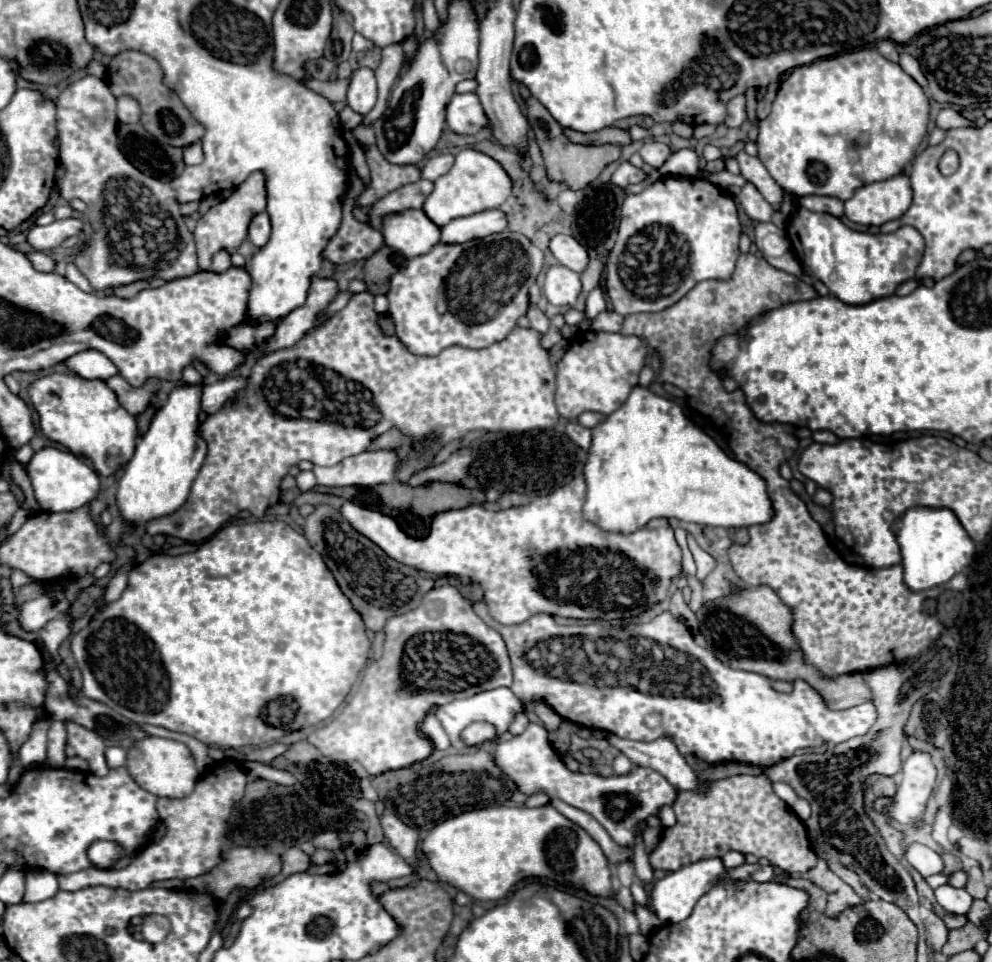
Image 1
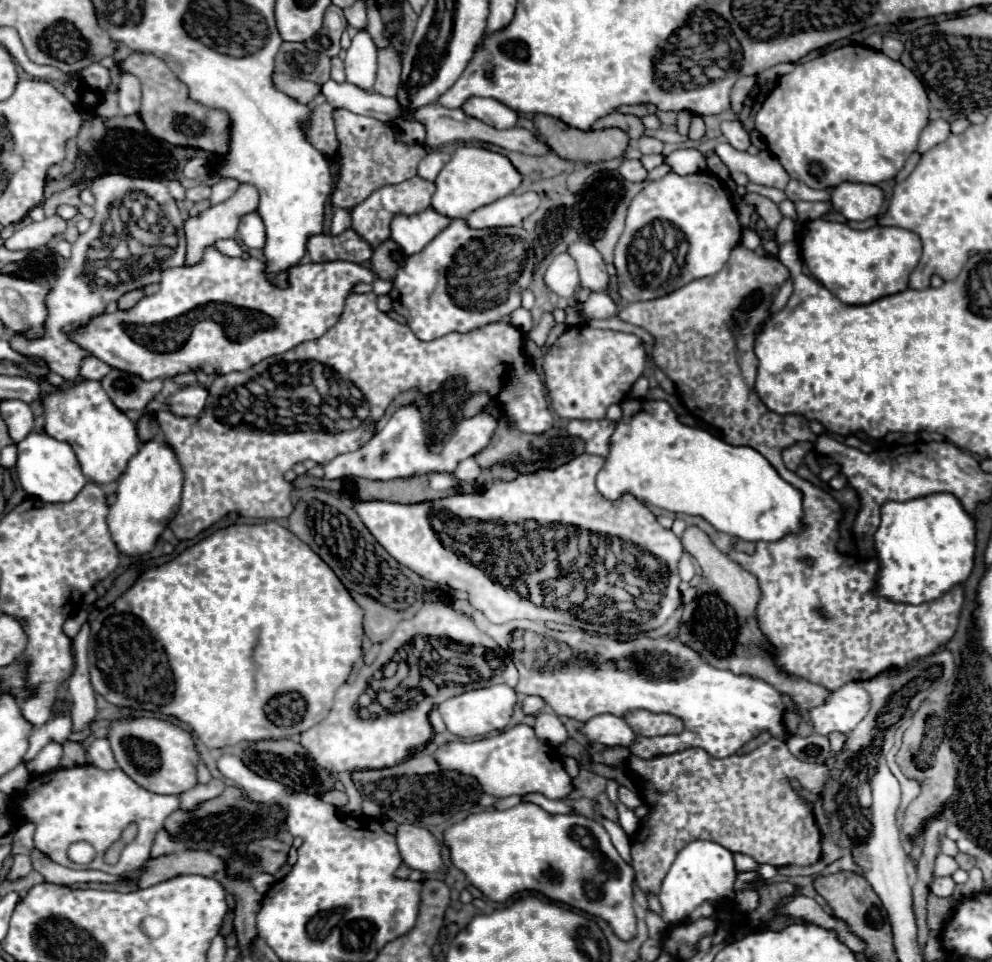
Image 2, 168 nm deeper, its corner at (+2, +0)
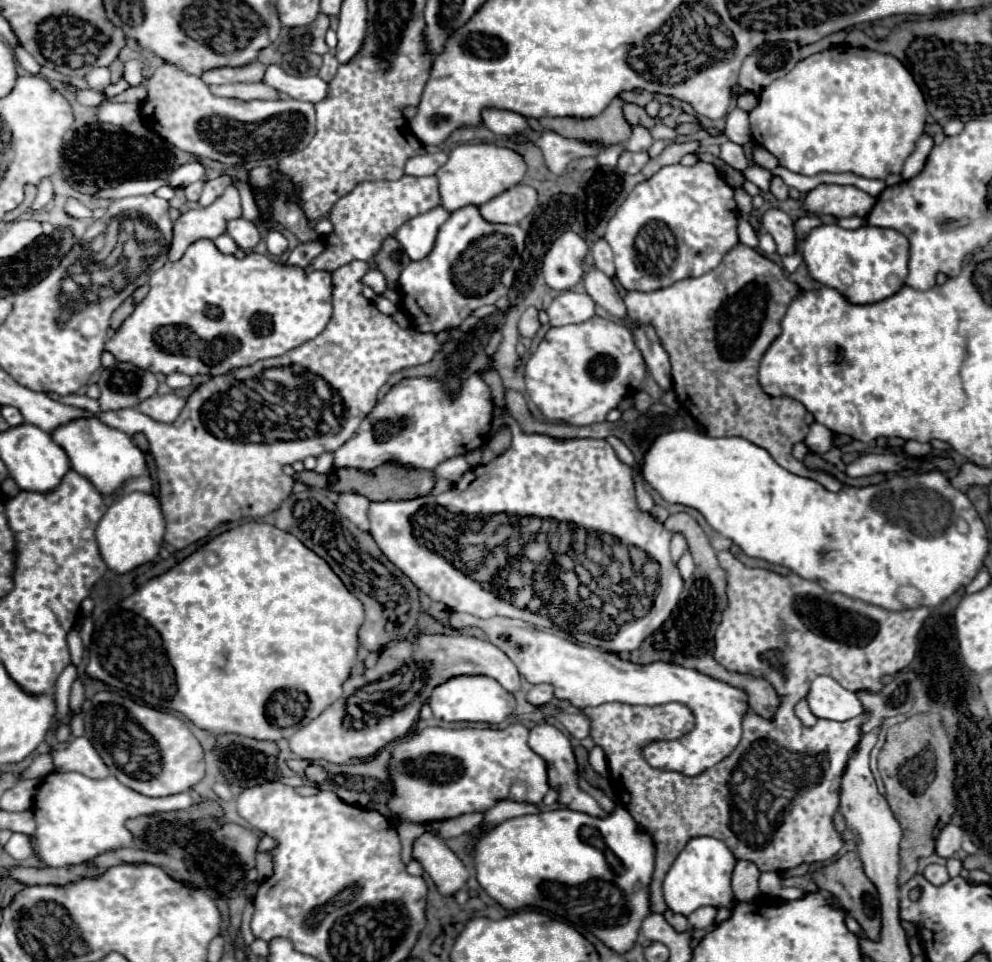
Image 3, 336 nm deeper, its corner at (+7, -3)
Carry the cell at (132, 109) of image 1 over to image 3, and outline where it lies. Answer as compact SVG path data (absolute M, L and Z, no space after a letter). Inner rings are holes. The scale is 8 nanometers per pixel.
M127 61L123 79L129 83L129 87L139 87L143 83L143 61Z

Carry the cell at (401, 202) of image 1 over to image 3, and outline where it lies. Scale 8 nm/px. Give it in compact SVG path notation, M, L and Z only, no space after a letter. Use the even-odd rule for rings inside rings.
M405 175L397 181L367 181L357 185L349 195L341 197L331 209L333 233L325 237L325 251L311 261L307 271L325 269L335 271L355 259L369 261L379 251L381 243L391 237L405 221L421 215L439 205L439 191L435 177L411 177Z

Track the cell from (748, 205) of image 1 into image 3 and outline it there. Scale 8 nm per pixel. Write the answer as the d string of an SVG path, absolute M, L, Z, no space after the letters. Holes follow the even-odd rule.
M769 209L763 215L763 227L769 231L777 243L779 255L789 255L795 251L795 231L791 227L791 217L781 209Z

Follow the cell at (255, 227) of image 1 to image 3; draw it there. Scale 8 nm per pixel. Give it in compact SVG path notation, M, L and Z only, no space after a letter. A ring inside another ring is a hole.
M243 217L229 221L229 225L227 225L227 235L231 235L233 241L235 241L243 251L253 249L253 247L261 241L261 235L259 235L257 225L255 225L253 221L243 219Z

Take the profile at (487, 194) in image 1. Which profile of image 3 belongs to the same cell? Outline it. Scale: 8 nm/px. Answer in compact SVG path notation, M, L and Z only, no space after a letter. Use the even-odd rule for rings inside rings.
M479 143L479 145L459 145L449 153L449 161L439 167L437 181L439 181L439 195L441 195L441 207L451 211L457 211L465 205L483 205L489 199L501 195L503 191L519 185L525 177L525 163L521 155L507 147L497 147L491 143Z

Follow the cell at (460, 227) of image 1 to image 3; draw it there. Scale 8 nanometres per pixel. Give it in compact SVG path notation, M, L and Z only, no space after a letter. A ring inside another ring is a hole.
M515 185L505 193L497 195L495 199L487 201L479 207L481 217L489 223L503 223L503 225L517 225L525 219L537 205L537 191L529 185Z

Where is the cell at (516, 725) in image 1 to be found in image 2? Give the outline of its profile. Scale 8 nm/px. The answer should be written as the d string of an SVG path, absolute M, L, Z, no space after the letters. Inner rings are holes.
M526 696L522 702L522 708L524 708L524 714L538 714L538 710L542 710L544 704L546 702L540 696Z

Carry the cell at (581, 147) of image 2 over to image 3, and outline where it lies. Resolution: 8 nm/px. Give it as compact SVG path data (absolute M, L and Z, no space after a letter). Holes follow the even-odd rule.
M613 99L607 109L593 119L573 119L573 117L541 117L539 123L547 131L561 133L561 137L573 137L575 141L599 143L601 147L611 147L625 143L629 139L631 127L621 113L623 101Z

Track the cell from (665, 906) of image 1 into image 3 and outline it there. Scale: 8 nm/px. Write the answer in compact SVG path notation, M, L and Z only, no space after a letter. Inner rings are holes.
M695 837L691 839L685 849L677 855L675 863L671 865L665 881L663 881L663 897L667 907L673 913L689 915L699 907L711 905L715 909L727 907L733 909L735 899L731 891L731 873L737 859L727 849L727 845L713 837Z

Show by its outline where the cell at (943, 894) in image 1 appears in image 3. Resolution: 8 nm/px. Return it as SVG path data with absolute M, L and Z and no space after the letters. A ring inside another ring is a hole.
M927 865L927 869L923 871L925 879L933 885L945 885L945 881L949 881L949 875L947 875L947 869L943 865Z

